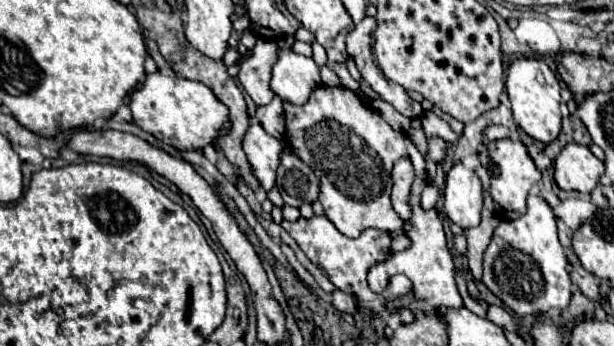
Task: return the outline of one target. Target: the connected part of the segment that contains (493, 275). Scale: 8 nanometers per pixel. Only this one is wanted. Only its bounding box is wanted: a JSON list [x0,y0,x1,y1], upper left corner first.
[483,195,571,317]

